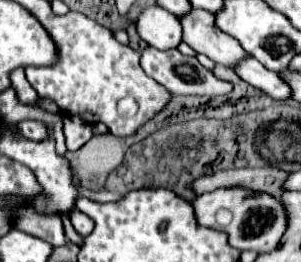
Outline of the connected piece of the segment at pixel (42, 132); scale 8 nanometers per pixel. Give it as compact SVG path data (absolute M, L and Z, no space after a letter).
M20 121L16 127L18 127L18 133L24 135L26 139L40 141L40 139L46 139L48 135L48 127L40 121Z

